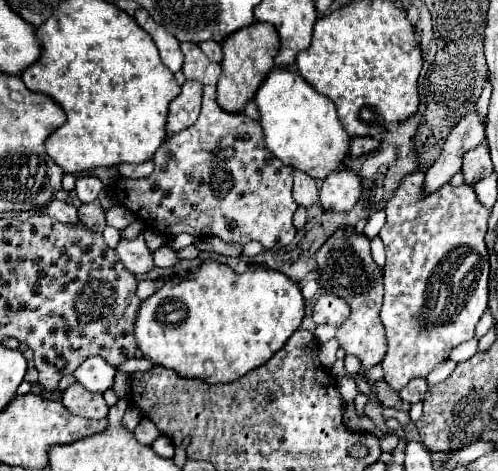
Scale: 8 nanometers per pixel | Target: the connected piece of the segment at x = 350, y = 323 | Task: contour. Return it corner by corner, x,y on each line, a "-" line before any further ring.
340,229
336,231
316,253
316,263
320,271
320,285
346,299
352,307
350,317
338,327
336,339
346,355
354,355
360,359
360,377
384,361
386,355
386,335
380,321
380,307
382,307
382,269
374,263
370,255
370,241
356,231

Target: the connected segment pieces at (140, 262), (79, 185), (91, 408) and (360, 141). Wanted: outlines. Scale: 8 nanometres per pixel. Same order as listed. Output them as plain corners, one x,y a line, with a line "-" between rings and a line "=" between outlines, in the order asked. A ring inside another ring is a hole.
136,237
132,241
128,239
122,239
120,245
116,247
116,253
118,253
118,259
126,265
128,271
132,273
138,273
138,275
144,275
148,271
154,269
154,259
152,259
152,253
150,249
146,247
144,243
144,237
=
80,177
76,181
76,197
80,199
80,203
92,203
94,199
98,199
100,191
102,191
102,181
96,177
=
80,383
70,385
62,393
62,405
70,413
86,417
86,419
104,419
108,415
108,405
106,405
104,397
100,393
88,391
=
354,137
350,143
350,155
352,157
360,157
366,153
372,153
380,147
380,139
374,137

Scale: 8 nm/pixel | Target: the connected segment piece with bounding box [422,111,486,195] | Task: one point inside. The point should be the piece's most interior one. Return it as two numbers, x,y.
470,131

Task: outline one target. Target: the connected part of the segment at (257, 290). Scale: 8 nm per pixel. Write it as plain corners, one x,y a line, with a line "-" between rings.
204,261
200,265
200,269
196,273
192,273
192,279
168,279
162,289
158,289
152,297
142,301
142,307
140,307
140,313
136,319
136,341
138,341
138,347
146,359
150,359
154,365
162,365
166,369
176,371
184,379
202,379
210,385
230,383
236,377
242,377
244,373
264,365
276,351
280,351
286,345
286,341
290,339
290,335
300,329
304,313
306,313
306,305
304,305
304,297
300,293
300,287
296,283
292,283
292,279
288,279
284,273
268,269
268,267
252,267
246,273
236,273
228,265
222,265
218,261

